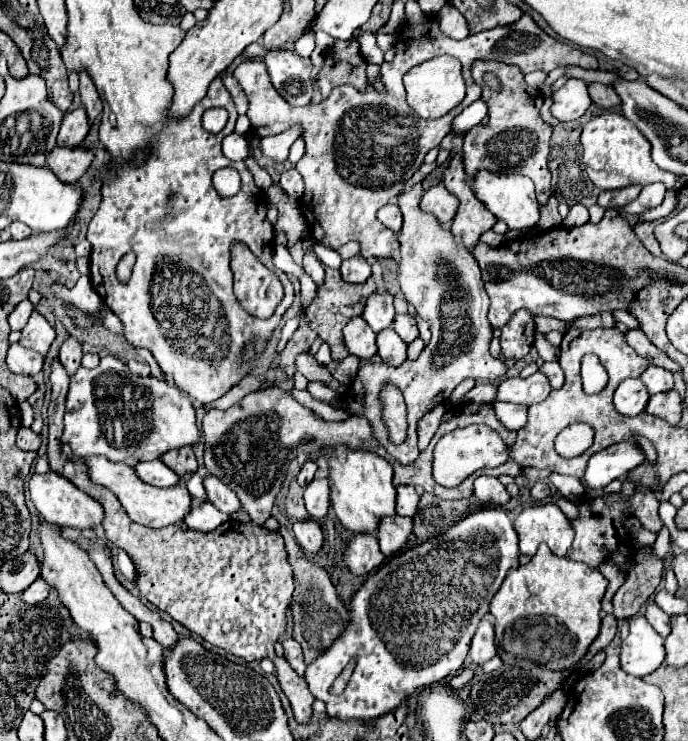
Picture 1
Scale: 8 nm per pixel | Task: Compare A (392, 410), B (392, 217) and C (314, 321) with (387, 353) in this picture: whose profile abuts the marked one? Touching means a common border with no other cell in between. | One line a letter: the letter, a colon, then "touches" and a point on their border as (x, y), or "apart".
A: apart
B: apart
C: apart

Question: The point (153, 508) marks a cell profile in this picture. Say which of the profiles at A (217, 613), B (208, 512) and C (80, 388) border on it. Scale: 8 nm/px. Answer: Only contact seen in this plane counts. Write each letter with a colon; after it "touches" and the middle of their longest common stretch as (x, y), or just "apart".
A: touches (122, 504)
B: touches (186, 516)
C: touches (110, 459)

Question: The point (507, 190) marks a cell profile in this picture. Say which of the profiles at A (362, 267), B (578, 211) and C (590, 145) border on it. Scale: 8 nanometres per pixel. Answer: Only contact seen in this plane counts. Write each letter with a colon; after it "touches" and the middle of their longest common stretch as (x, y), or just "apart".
A: apart
B: apart
C: apart

